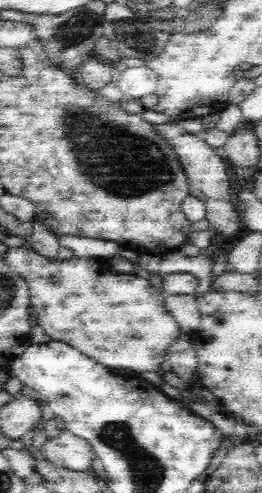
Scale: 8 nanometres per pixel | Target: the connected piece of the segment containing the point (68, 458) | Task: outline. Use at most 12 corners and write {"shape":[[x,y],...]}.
{"shape":[[65,428],[40,451],[54,466],[91,471],[96,458],[85,440]]}

